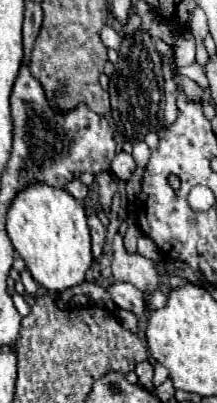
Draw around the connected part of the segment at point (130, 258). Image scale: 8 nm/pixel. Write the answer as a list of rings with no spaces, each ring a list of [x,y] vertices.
[[[117,232],[113,238],[113,278],[119,282],[129,282],[143,294],[159,290],[157,262],[143,258],[141,254],[129,254],[123,246],[123,236]]]

